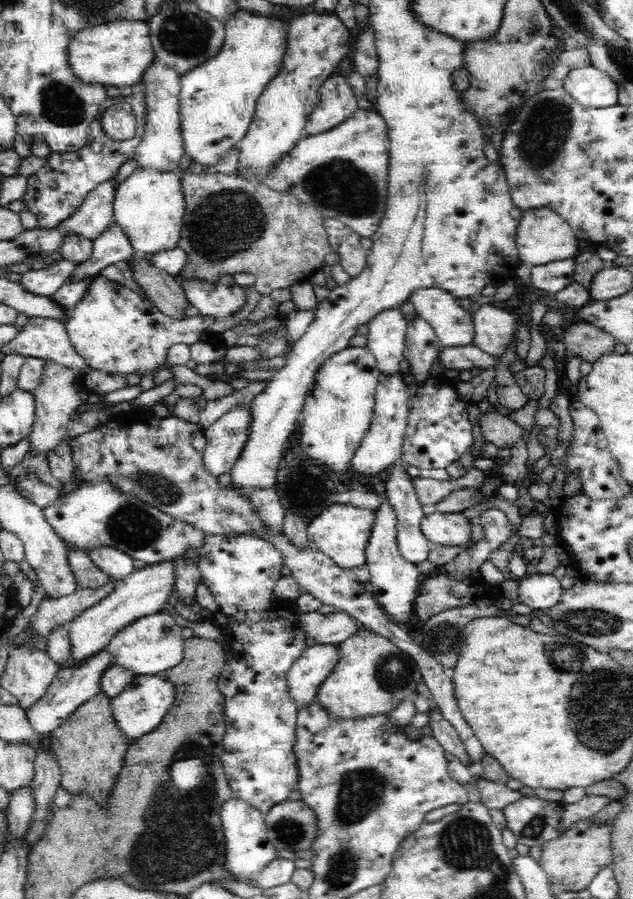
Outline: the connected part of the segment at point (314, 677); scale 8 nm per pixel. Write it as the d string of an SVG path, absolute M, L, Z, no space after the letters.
M317 642L315 646L307 646L287 675L294 703L301 707L316 702L317 691L336 669L338 660L338 645L334 643Z

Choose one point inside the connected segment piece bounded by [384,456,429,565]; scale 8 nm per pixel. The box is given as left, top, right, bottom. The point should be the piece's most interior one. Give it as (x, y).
(412, 543)

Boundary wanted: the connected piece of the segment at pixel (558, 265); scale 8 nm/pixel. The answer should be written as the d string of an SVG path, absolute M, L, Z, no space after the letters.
M575 258L531 267L531 284L550 295L574 282Z

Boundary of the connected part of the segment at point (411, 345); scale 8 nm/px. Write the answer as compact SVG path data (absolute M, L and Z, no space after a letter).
M416 314L409 319L407 326L406 348L404 360L410 365L410 373L416 377L418 387L430 378L430 367L438 359L442 345L435 337L433 328Z

